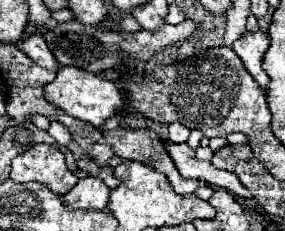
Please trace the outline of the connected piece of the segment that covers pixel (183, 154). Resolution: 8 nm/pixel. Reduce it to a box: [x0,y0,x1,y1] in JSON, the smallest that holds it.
[167,142,253,198]

